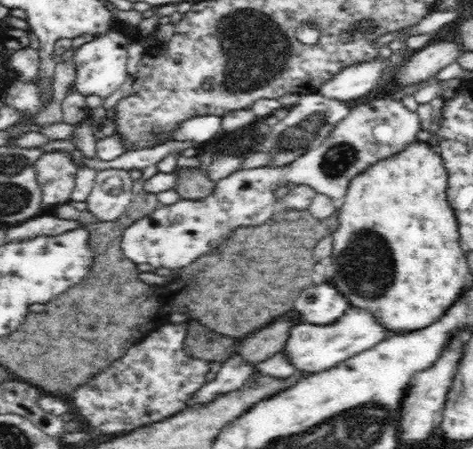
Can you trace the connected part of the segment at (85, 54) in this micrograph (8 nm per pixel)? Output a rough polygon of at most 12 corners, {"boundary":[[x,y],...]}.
{"boundary":[[107,30],[73,53],[79,95],[105,99],[128,77],[129,41]]}

